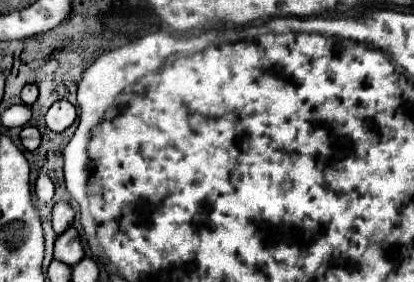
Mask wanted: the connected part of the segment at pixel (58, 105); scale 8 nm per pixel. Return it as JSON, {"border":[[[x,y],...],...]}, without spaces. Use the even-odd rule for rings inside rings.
{"border":[[[61,99],[61,101],[55,101],[55,103],[49,107],[45,119],[47,119],[47,127],[49,127],[51,131],[61,133],[61,131],[65,131],[65,129],[75,121],[75,117],[77,117],[75,105],[71,105],[69,101]]]}

